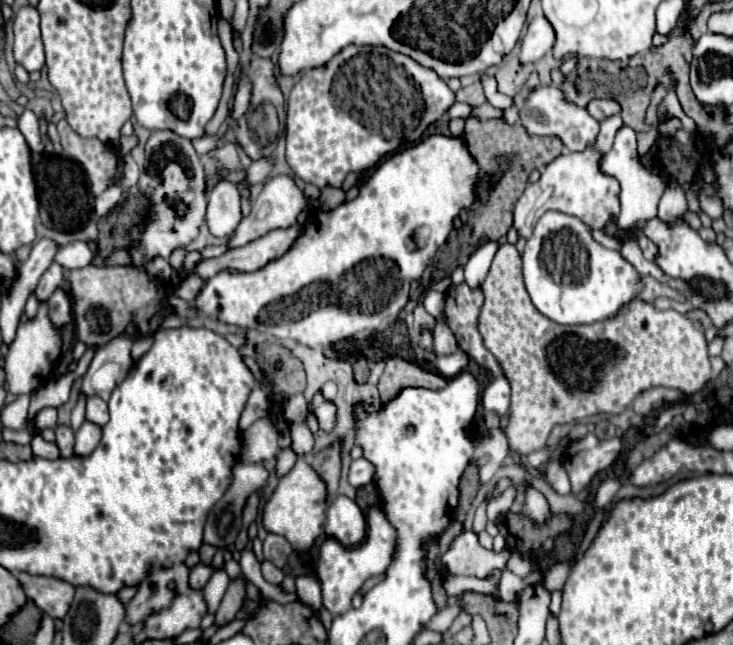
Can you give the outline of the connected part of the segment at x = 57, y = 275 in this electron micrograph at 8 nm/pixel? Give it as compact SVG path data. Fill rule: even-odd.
M52 263L52 265L44 271L44 275L40 277L40 283L38 283L36 289L34 289L36 299L38 299L40 303L48 301L48 297L60 287L60 283L62 283L62 267L60 267L58 263Z

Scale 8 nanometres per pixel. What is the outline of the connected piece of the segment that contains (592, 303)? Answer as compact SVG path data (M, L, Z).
M546 211L534 227L532 237L526 243L522 253L524 263L524 283L526 291L534 303L534 307L546 315L548 319L560 325L588 325L612 319L626 307L632 299L640 295L644 289L644 275L638 273L622 255L620 251L612 251L602 247L594 241L590 227L586 227L578 217L560 213L560 211Z

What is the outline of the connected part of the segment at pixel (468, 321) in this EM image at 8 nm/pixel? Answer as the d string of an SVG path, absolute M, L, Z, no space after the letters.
M466 283L448 289L444 317L448 327L454 331L456 341L464 353L474 357L494 377L502 375L500 363L484 347L484 339L478 331L478 315L482 309L482 291L470 289Z

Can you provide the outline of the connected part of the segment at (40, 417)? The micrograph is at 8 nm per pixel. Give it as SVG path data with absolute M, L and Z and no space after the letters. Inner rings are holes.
M47 407L42 409L35 416L35 428L40 431L45 428L50 428L50 426L56 426L58 418L58 412L56 408Z

